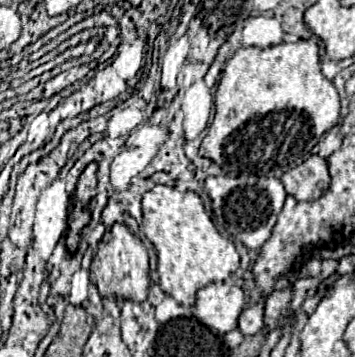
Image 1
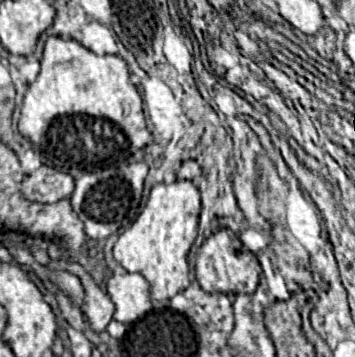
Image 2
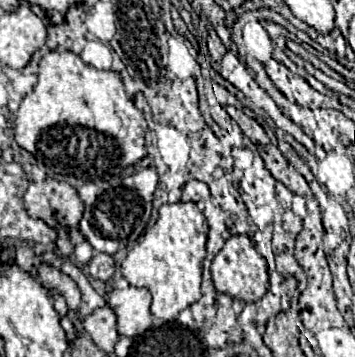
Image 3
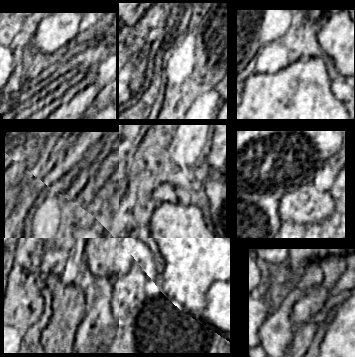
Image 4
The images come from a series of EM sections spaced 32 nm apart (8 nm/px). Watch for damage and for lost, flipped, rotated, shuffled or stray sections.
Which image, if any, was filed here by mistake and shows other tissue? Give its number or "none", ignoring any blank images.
none

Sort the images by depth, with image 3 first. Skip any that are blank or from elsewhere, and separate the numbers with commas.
3, 4, 2, 1

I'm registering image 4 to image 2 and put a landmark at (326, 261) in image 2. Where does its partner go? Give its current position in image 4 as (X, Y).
(26, 243)

